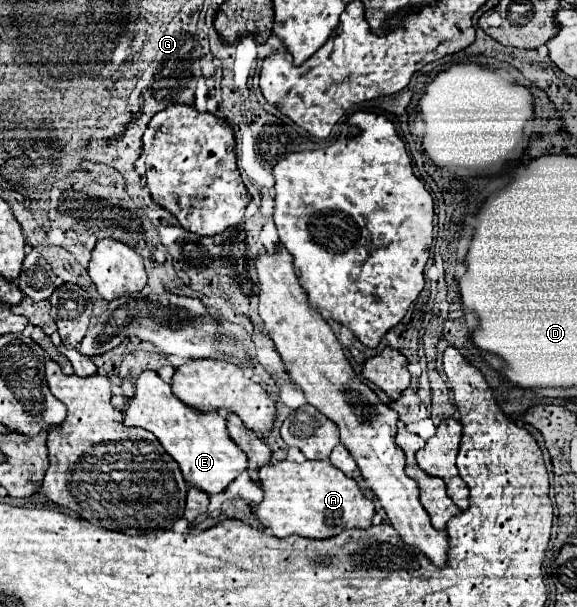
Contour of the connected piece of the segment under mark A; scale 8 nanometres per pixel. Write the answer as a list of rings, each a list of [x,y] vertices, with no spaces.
[[[279,461],[259,469],[263,501],[255,505],[255,515],[275,537],[335,537],[345,529],[367,529],[373,519],[373,501],[363,495],[357,481],[333,467],[329,461]]]

